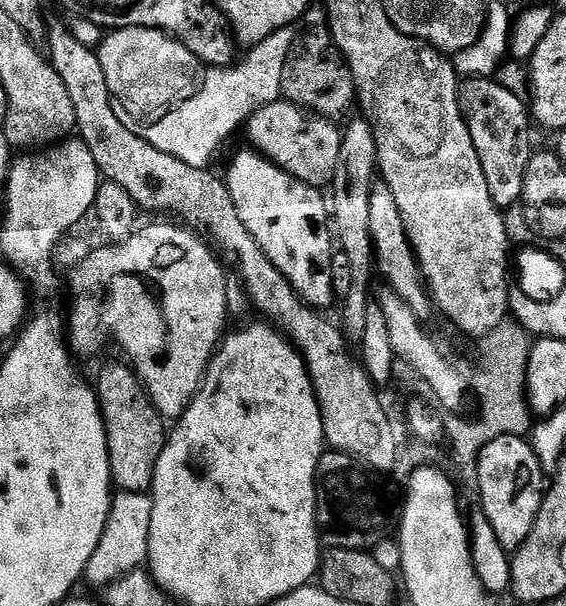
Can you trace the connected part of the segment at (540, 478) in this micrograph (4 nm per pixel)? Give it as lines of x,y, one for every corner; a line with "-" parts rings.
500,436
492,440
480,452
477,470
481,513
496,528
496,540
500,540
506,551
513,552
528,540
536,524
548,489
547,471
543,470
533,445
523,436

